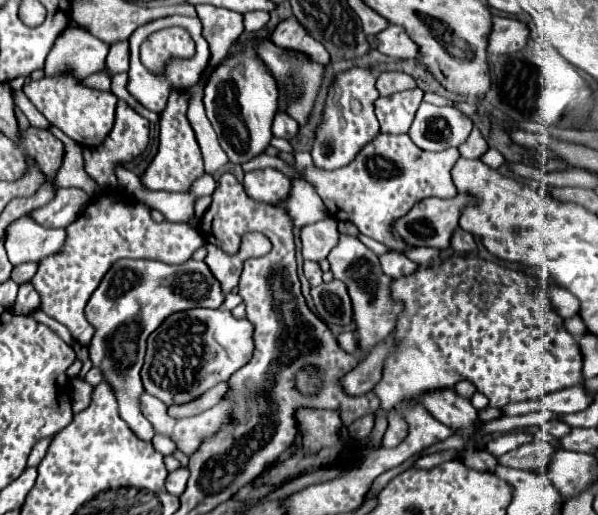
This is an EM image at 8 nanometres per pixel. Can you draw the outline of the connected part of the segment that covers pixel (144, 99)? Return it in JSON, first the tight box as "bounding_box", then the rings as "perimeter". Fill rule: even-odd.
{"bounding_box":[126,16,210,114],"perimeter":[[[166,16],[166,18],[158,18],[158,20],[152,20],[152,22],[146,22],[146,24],[142,24],[140,28],[136,28],[136,30],[132,32],[132,36],[130,36],[130,70],[128,70],[128,86],[126,86],[126,88],[128,88],[128,92],[130,92],[144,108],[148,108],[148,110],[160,114],[160,112],[166,108],[166,104],[168,104],[170,92],[172,92],[174,88],[176,88],[176,90],[186,90],[186,88],[194,86],[194,84],[198,82],[198,78],[202,76],[202,72],[204,72],[208,60],[210,60],[210,50],[208,50],[208,42],[206,42],[204,36],[202,36],[202,24],[198,22],[198,18],[190,18],[190,16]],[[168,26],[182,26],[182,28],[186,28],[186,30],[190,32],[194,44],[196,44],[196,54],[194,54],[192,58],[170,58],[170,60],[166,62],[164,70],[162,70],[160,74],[154,74],[154,72],[150,72],[150,70],[140,62],[140,46],[142,46],[142,42],[144,42],[150,34],[154,34],[154,32],[158,32],[158,30],[162,30],[162,28],[168,28]]]}

